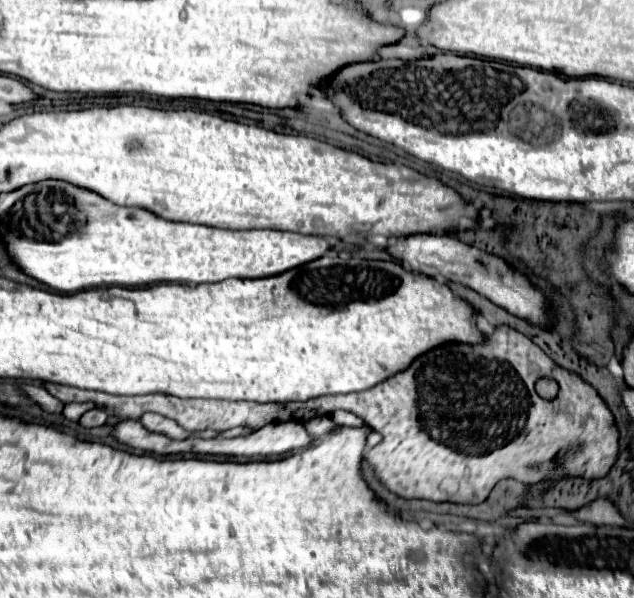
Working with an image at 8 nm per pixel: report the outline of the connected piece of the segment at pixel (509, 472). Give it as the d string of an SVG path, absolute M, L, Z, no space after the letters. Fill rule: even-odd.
M496 327L494 333L484 335L484 341L478 343L478 345L468 345L468 343L458 343L458 341L450 341L450 343L438 345L438 347L426 351L424 355L416 357L416 361L414 361L408 369L404 369L404 371L400 371L400 373L396 373L396 375L384 379L382 383L374 385L374 387L368 389L368 391L348 393L348 395L326 395L326 397L310 399L310 401L306 401L306 403L264 403L264 405L260 405L260 403L250 403L250 401L178 399L178 397L170 397L170 395L120 397L120 395L108 395L108 393L100 393L100 391L82 391L82 389L76 389L76 387L54 385L54 383L46 383L44 387L46 387L46 391L48 391L50 395L54 395L56 399L60 399L62 403L72 403L72 401L76 401L76 399L78 399L80 403L92 401L92 403L96 403L102 411L106 411L108 415L120 417L122 421L140 421L140 417L142 417L144 413L152 411L152 413L160 413L160 415L164 415L164 417L168 417L168 419L174 419L174 421L176 421L182 429L186 429L186 431L206 431L206 429L212 429L212 431L226 431L226 429L232 429L232 427L248 427L248 429L256 431L256 429L260 429L260 427L264 427L264 425L268 425L268 423L274 423L274 421L298 421L298 423L306 423L306 421L310 421L310 419L314 419L314 417L332 415L336 409L354 411L354 415L362 417L364 423L366 423L368 427L372 427L374 431L378 431L378 433L382 435L382 441L380 441L376 447L372 447L370 451L364 453L364 461L368 461L368 463L374 467L374 475L376 475L376 479L378 479L382 485L386 485L388 491L396 493L398 497L416 497L416 499L430 499L430 501L482 503L482 501L488 497L488 493L492 491L492 487L494 487L500 479L512 477L512 479L516 479L516 481L520 481L520 483L536 483L536 481L542 479L542 471L544 471L544 477L552 477L552 479L556 479L556 477L566 477L566 475L588 477L588 479L592 479L592 477L604 477L604 475L608 473L608 469L614 465L614 461L616 461L614 457L618 455L618 431L616 431L616 427L612 425L614 419L612 419L612 413L608 411L606 403L604 403L600 397L596 397L594 389L592 389L588 383L584 383L582 379L574 377L574 373L568 373L566 369L558 367L558 365L556 365L556 363L554 363L554 361L552 361L552 359L550 359L550 357L548 357L540 347L538 347L538 345L534 345L528 337L524 337L522 333L518 333L518 331L510 329L510 327ZM544 377L554 379L554 381L560 385L558 397L552 399L552 401L542 399L542 397L536 393L536 389L534 389L536 381L538 381L538 379L544 379Z

